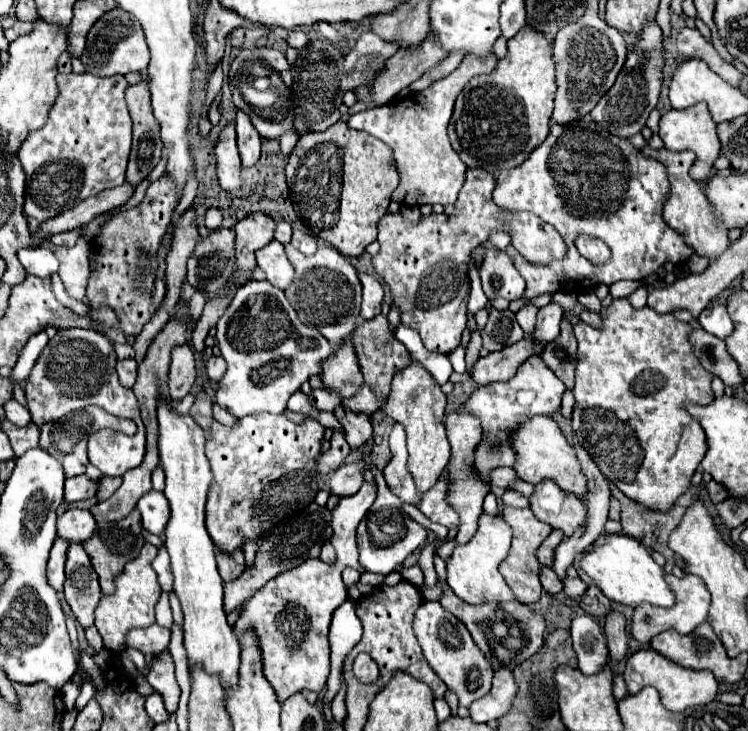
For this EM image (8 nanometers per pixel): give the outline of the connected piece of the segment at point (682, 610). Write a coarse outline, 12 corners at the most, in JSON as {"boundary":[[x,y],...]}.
{"boundary":[[664,574],[672,608],[634,608],[630,636],[640,644],[664,630],[690,634],[708,616],[698,576]]}

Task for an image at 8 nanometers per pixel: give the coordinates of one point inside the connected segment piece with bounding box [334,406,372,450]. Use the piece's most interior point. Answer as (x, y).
(357, 426)

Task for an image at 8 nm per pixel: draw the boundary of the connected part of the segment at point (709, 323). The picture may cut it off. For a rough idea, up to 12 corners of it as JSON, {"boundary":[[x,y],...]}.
{"boundary":[[724,304],[702,310],[698,322],[706,332],[726,338],[732,330]]}

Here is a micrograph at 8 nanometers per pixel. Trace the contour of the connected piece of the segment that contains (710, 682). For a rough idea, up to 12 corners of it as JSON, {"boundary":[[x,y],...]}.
{"boundary":[[652,648],[628,658],[630,694],[656,688],[670,712],[712,702],[718,682]]}

